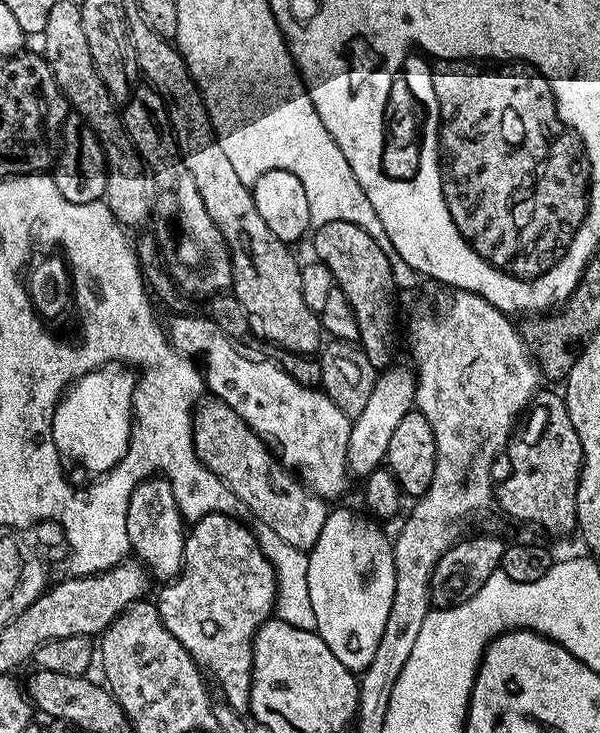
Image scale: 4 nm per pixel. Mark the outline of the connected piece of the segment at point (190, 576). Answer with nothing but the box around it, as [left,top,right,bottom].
[154,512,276,714]

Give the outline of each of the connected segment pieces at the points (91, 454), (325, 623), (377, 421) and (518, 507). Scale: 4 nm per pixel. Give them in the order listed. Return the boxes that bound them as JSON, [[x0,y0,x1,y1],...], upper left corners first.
[[52,363,134,469],[306,507,394,674],[348,367,416,478],[494,390,584,536]]

